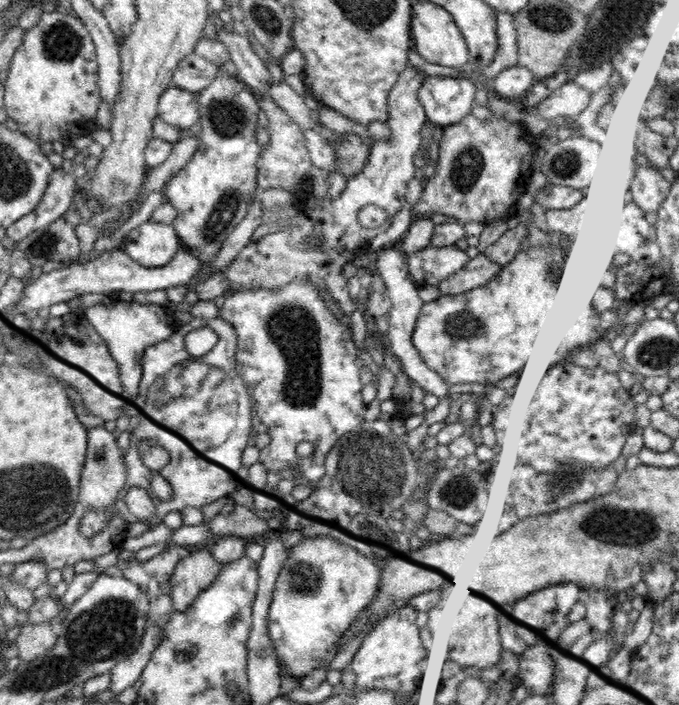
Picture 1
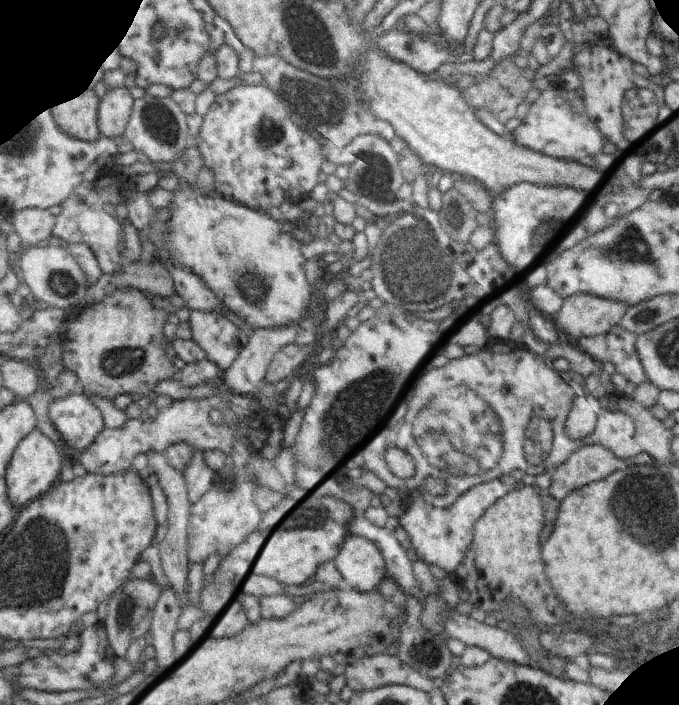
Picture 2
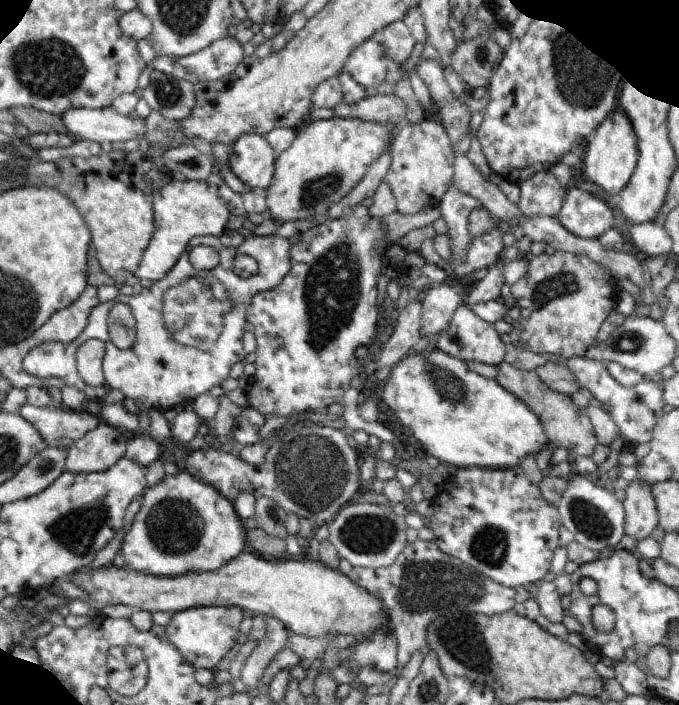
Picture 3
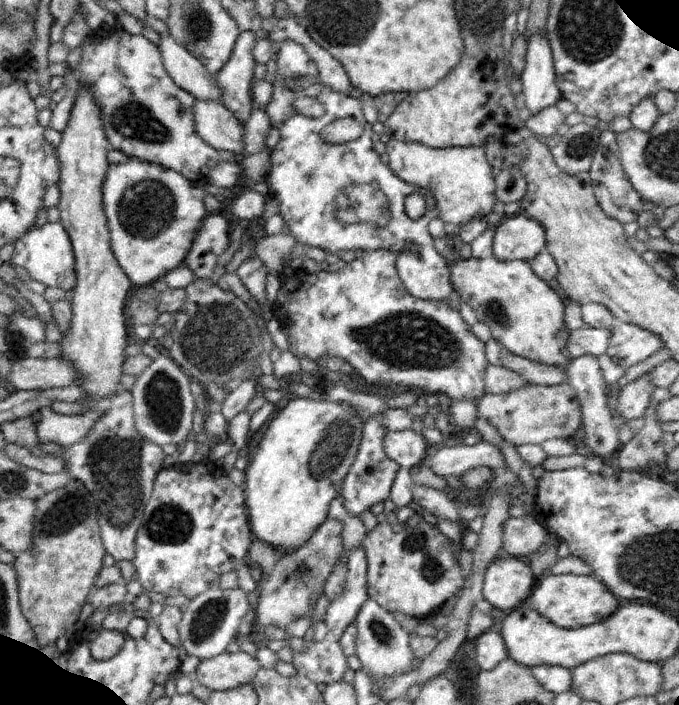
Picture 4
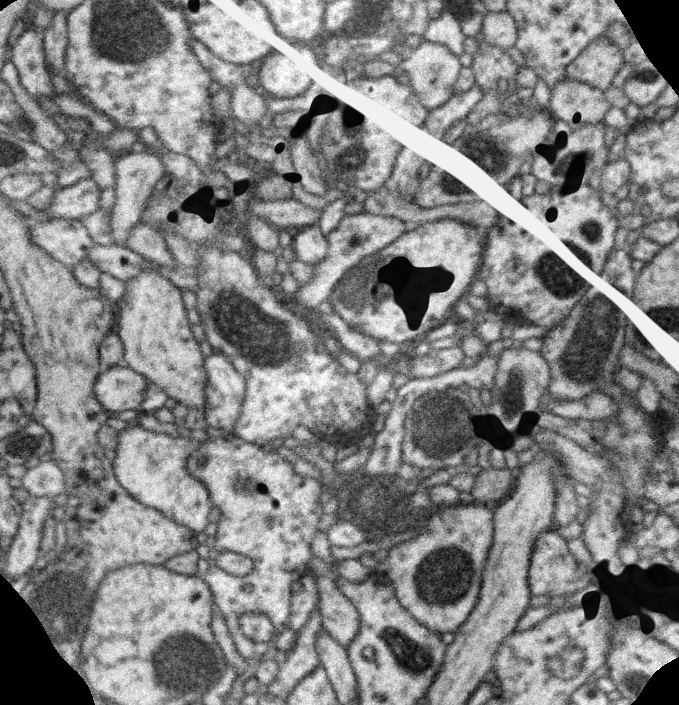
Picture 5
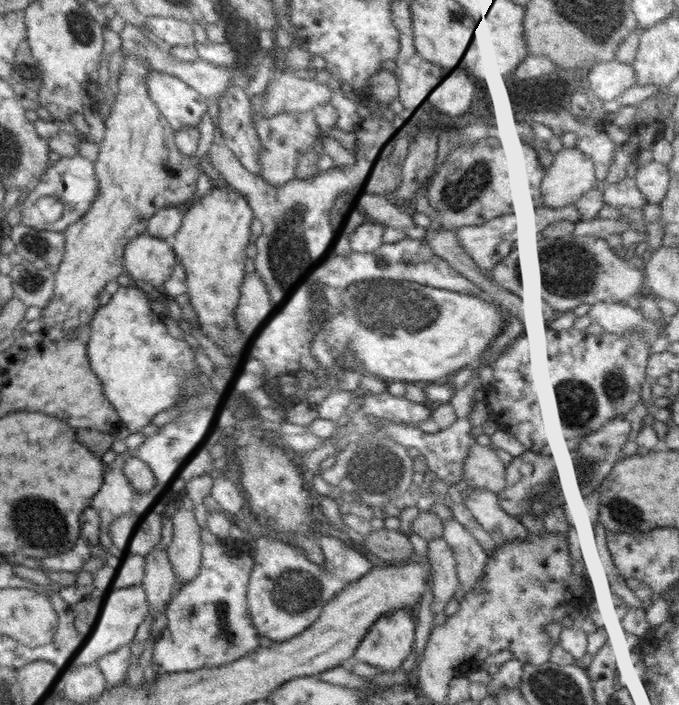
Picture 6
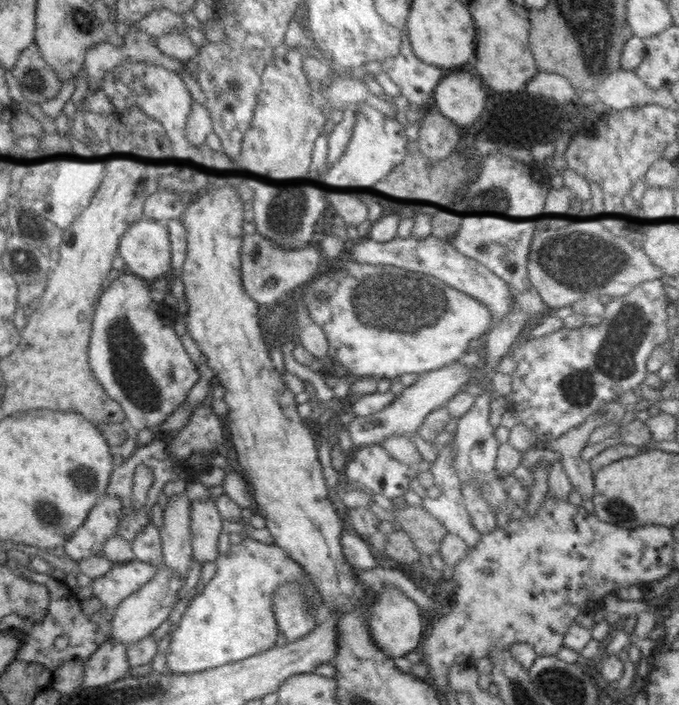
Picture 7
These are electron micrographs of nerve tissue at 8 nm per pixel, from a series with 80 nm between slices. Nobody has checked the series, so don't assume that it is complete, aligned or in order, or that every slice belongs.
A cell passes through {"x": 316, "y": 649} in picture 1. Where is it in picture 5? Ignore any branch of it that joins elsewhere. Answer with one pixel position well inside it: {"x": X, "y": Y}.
{"x": 438, "y": 575}

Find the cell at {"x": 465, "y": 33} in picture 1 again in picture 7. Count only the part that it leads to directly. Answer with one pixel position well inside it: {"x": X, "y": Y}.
{"x": 503, "y": 60}

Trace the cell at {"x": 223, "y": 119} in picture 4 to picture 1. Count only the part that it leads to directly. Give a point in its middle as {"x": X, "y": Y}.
{"x": 194, "y": 573}

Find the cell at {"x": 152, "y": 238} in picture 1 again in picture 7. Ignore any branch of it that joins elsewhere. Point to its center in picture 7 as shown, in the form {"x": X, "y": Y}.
{"x": 146, "y": 247}

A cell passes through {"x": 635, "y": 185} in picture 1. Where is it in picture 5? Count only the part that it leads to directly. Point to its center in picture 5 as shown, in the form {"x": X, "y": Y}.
{"x": 498, "y": 28}

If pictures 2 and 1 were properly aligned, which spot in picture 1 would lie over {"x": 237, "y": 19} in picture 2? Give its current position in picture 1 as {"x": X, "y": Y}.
{"x": 669, "y": 476}

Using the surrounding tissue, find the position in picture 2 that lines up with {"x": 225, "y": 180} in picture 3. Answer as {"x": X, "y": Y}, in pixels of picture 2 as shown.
{"x": 397, "y": 553}

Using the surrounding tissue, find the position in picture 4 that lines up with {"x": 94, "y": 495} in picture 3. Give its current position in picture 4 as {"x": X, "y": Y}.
{"x": 169, "y": 125}

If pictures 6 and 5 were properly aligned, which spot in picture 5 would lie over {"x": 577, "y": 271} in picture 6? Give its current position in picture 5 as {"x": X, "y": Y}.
{"x": 494, "y": 147}

